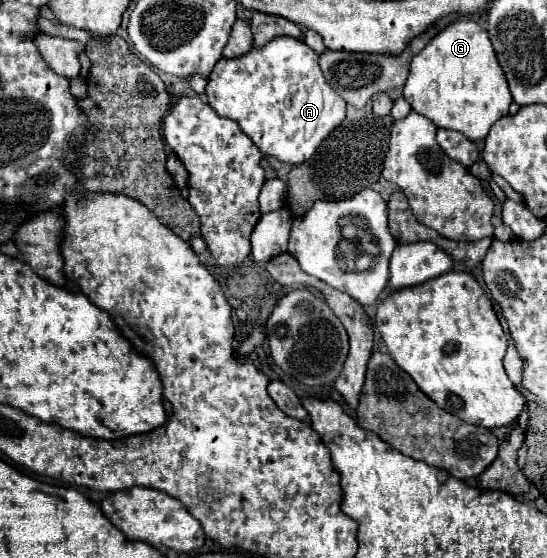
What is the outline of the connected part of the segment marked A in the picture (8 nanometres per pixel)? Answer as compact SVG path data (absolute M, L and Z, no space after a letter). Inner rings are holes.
M276 37L262 49L252 49L250 53L236 59L222 57L208 77L206 97L208 105L218 115L234 119L264 155L270 155L288 165L308 161L316 153L320 143L346 117L346 101L338 97L338 93L326 83L318 65L318 55L306 43L292 37Z

